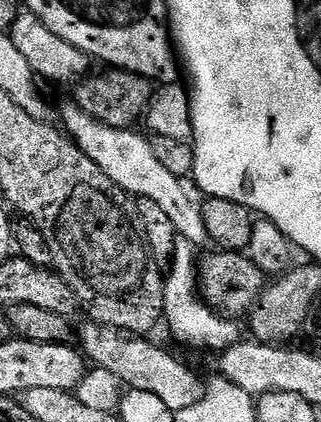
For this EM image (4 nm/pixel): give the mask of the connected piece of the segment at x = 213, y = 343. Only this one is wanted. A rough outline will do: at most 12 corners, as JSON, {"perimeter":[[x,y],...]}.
{"perimeter":[[180,238],[163,280],[179,344],[222,354],[239,324],[199,294],[196,245]]}

